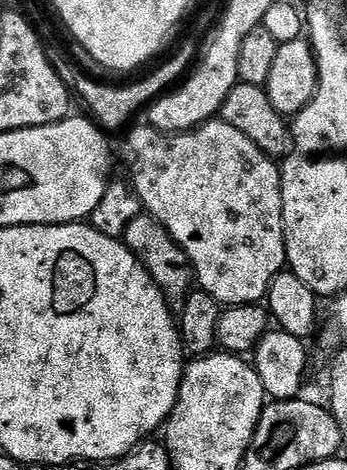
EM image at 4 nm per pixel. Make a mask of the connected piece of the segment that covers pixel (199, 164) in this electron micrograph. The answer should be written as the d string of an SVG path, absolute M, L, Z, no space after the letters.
M220 120L172 136L148 124L136 126L125 138L125 162L129 165L128 181L144 213L163 224L165 231L181 245L193 265L196 285L222 307L260 303L287 266L280 165L251 144L243 132Z

